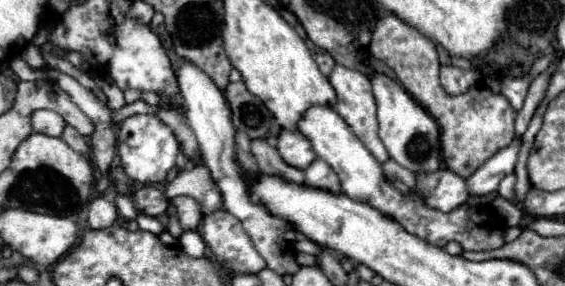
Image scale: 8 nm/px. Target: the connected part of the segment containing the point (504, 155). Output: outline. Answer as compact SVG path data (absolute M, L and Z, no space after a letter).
M515 138L507 148L499 150L493 158L489 158L485 164L481 164L469 178L469 194L471 196L487 196L497 192L499 182L515 170L517 162L517 150L519 150L521 138Z

